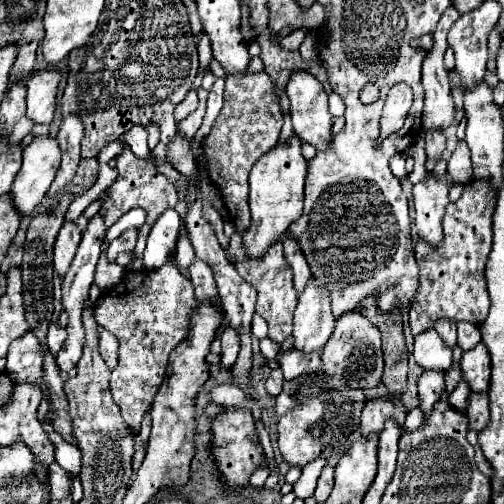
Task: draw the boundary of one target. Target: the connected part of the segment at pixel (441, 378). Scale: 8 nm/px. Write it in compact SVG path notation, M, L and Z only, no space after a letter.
M425 370L419 378L419 408L423 410L423 420L431 414L435 402L445 394L445 372Z

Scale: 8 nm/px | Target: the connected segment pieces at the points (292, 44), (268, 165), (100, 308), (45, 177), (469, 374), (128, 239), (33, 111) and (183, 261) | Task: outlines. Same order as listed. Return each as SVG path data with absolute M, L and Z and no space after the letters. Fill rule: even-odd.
M293 30L291 34L287 34L287 36L281 40L281 46L283 46L285 50L299 50L305 34L307 34L305 30Z
M297 136L275 144L267 154L263 154L249 174L249 206L251 206L251 226L243 234L245 250L249 256L261 256L275 240L279 240L289 224L297 220L303 212L303 188L307 176L307 160L301 154L301 140Z
M173 262L157 270L129 270L117 286L105 290L95 302L95 320L119 340L119 364L111 372L111 394L133 434L163 382L171 350L187 336L189 316L195 310L191 280Z
M37 136L23 150L23 166L11 186L15 206L21 214L31 214L47 194L61 160L57 138Z
M479 342L475 348L463 352L461 370L463 370L463 378L469 382L469 388L473 388L473 392L487 392L489 374L491 374L491 360L487 346Z
M125 230L119 238L115 238L107 250L107 256L111 262L115 262L115 256L121 252L133 252L135 248L135 240L137 240L137 230Z
M39 70L27 80L27 116L37 124L49 124L57 108L59 70Z
M181 238L179 244L177 244L177 252L175 252L175 264L181 270L185 270L185 268L189 268L189 264L193 262L193 258L195 258L195 252L193 252L191 242L187 238Z

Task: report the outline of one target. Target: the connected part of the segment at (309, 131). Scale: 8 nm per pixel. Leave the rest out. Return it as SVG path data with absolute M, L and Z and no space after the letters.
M295 72L287 84L295 134L317 150L329 148L333 116L327 108L327 92L309 72Z

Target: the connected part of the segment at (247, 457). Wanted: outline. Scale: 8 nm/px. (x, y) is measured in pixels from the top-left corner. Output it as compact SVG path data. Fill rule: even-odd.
M231 406L225 408L225 412L213 420L213 454L215 454L215 464L219 464L219 470L223 474L223 480L233 486L247 484L251 472L259 466L265 466L265 456L257 438L255 418L251 410Z

